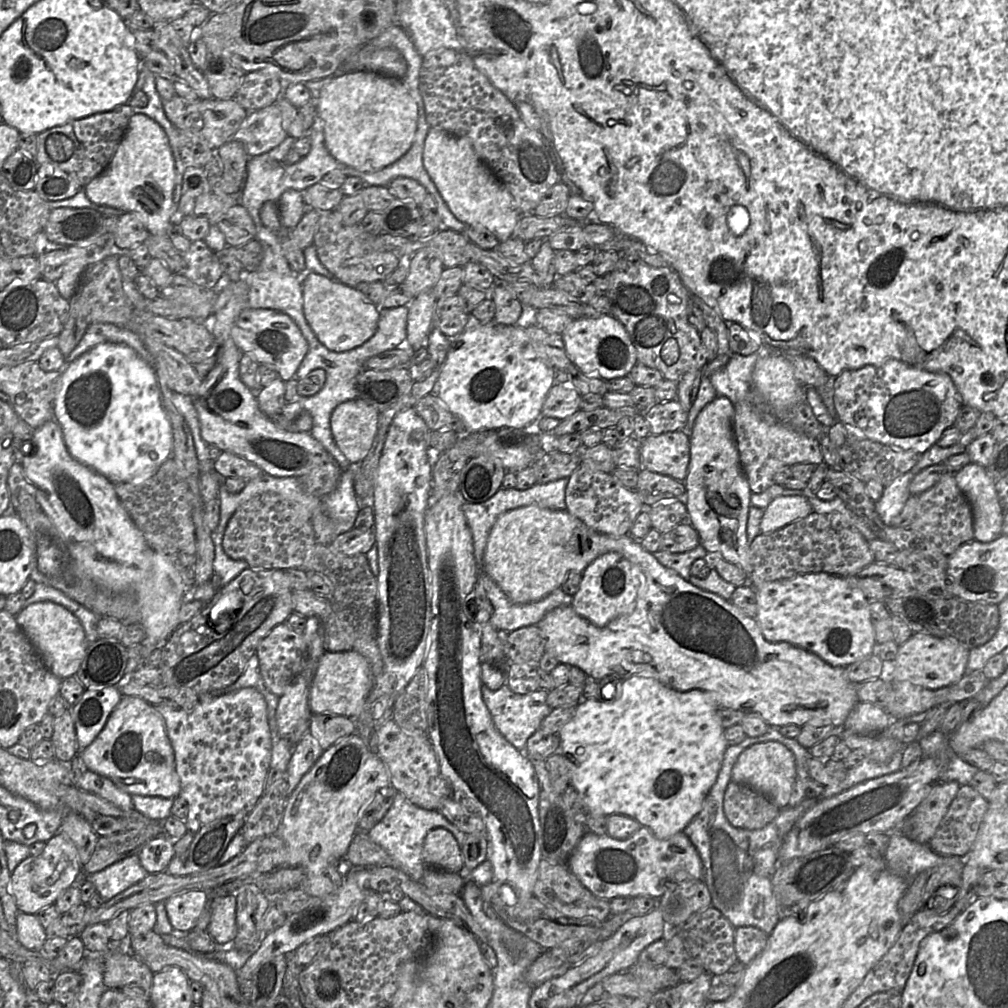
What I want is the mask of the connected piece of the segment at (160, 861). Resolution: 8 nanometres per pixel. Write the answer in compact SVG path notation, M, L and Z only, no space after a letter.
M159 835L140 849L138 857L148 874L165 871L175 857L174 840L167 835Z

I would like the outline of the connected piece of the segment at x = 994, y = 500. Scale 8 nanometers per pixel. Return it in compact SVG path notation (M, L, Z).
M970 463L954 473L959 489L968 499L973 513L974 540L989 543L1002 535L1003 511L995 483L986 469Z

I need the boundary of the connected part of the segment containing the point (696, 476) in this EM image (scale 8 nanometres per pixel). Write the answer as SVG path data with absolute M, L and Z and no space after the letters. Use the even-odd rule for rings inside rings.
M717 396L699 412L689 436L690 461L683 483L687 520L696 530L700 544L707 552L719 553L723 559L739 566L748 581L752 573L752 565L746 529L752 492L740 464L739 452L733 434L734 412L734 404L725 396Z

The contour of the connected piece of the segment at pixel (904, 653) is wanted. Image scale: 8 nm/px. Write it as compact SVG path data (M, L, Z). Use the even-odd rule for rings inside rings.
M914 633L899 646L893 662L893 679L908 681L929 690L937 690L958 682L967 673L970 649L953 638L939 638Z

